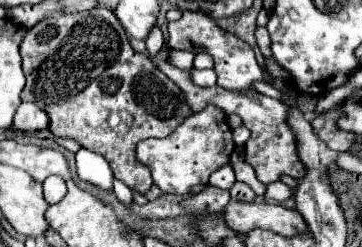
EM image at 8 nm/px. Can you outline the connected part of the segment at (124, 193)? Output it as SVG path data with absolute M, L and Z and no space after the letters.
M114 179L114 193L118 195L118 199L124 203L124 205L130 205L132 203L132 191L128 185L124 185L120 179Z

